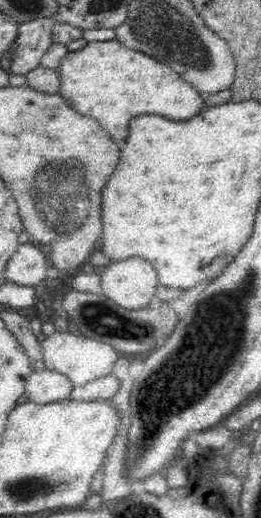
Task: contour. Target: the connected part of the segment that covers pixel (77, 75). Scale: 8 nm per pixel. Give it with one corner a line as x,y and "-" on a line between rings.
94,41
84,47
68,52
61,59
57,71
60,77
60,85
57,93
69,105
83,115
89,115
105,132
113,139
125,139
127,137
127,125
129,120
137,115
160,115
170,120
180,122
195,117
205,108
205,96
202,96
189,82
160,61
145,55
144,53
127,49
120,41

